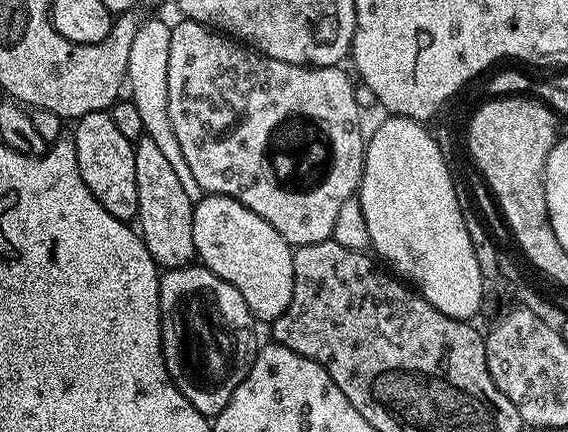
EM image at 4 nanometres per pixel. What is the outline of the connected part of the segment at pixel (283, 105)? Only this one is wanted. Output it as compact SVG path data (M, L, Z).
M178 19L170 25L172 43L168 46L168 119L172 119L172 131L176 131L176 140L180 143L180 151L184 151L184 160L200 183L203 194L231 197L244 207L256 211L260 219L264 219L292 247L329 241L334 236L336 215L340 215L340 207L357 194L362 183L362 158L364 156L364 133L358 122L358 101L354 98L354 85L346 78L342 67L311 67L293 65L280 59L263 57L261 53L215 31L199 21Z

